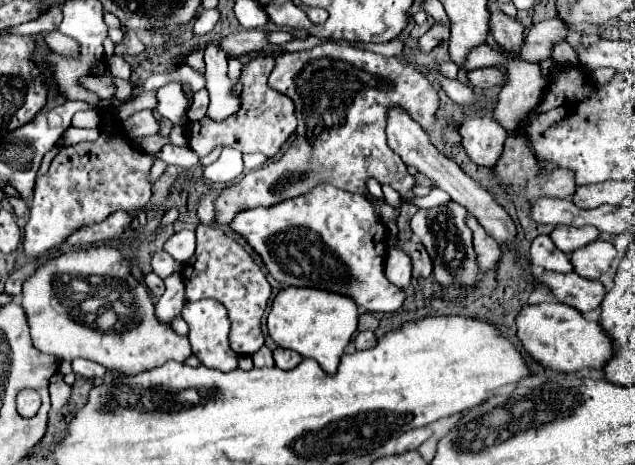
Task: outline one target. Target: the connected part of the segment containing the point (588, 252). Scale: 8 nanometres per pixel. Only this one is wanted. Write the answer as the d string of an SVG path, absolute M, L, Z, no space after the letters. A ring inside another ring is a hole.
M596 239L592 243L588 243L586 247L576 249L570 255L570 261L574 265L574 271L580 277L586 279L600 279L600 275L608 273L608 269L612 267L612 261L616 257L616 249L612 243Z

